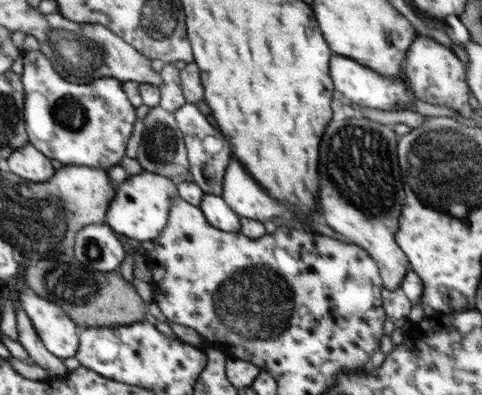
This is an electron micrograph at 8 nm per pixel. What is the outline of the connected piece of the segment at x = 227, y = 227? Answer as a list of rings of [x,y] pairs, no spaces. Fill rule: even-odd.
[[[205,194],[202,197],[199,209],[212,227],[225,232],[240,231],[240,216],[226,205],[221,196],[216,197],[215,194]]]

